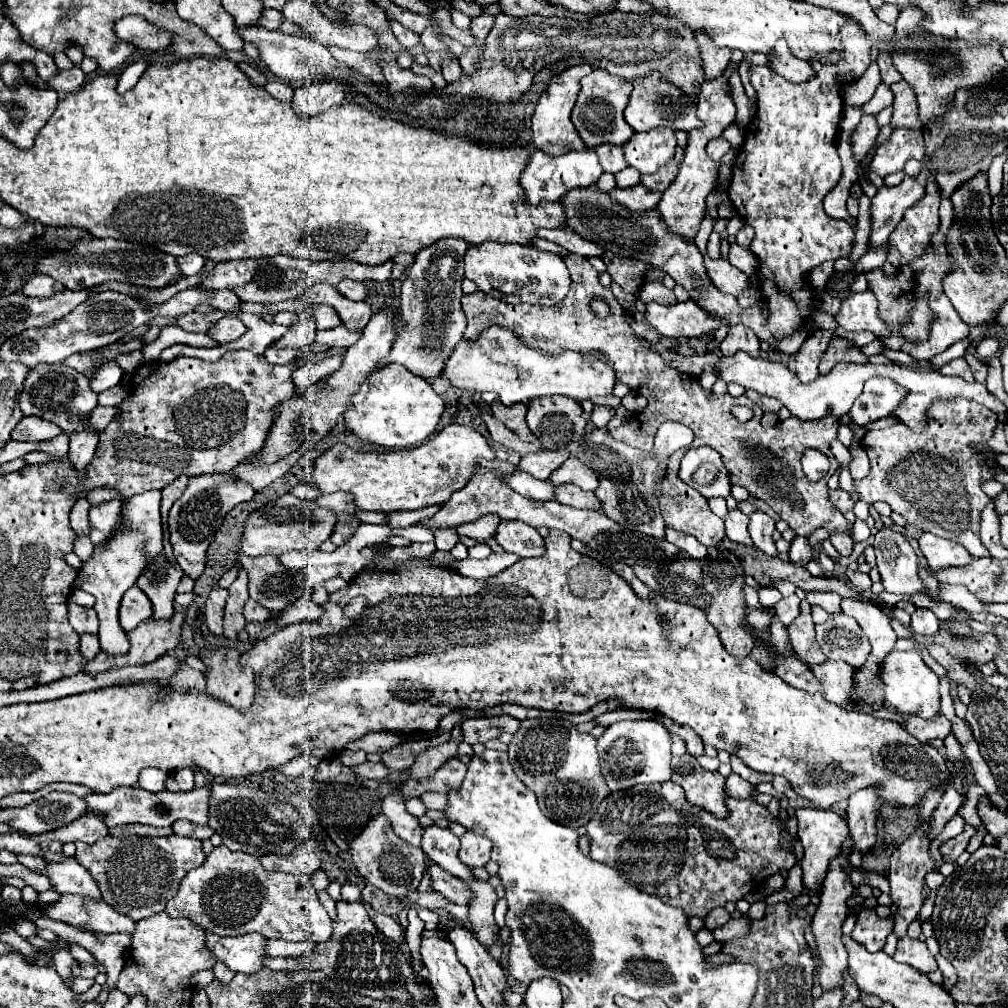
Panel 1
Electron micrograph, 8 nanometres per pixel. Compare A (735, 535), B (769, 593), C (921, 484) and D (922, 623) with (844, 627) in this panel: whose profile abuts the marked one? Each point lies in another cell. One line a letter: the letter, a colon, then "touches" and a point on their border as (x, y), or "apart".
A: apart
B: apart
C: apart
D: apart

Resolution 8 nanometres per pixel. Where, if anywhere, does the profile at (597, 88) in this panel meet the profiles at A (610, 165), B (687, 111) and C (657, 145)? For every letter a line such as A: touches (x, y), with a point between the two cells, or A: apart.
A: touches (609, 143)
B: touches (626, 107)
C: touches (628, 139)

